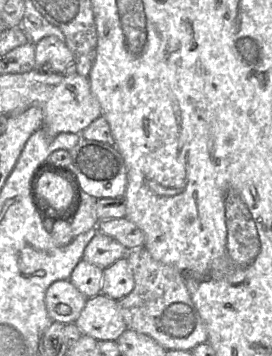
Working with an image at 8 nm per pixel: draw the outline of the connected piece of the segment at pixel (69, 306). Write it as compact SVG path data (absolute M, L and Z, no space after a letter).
M70 280L53 282L45 294L45 306L50 318L62 324L74 323L87 300Z

